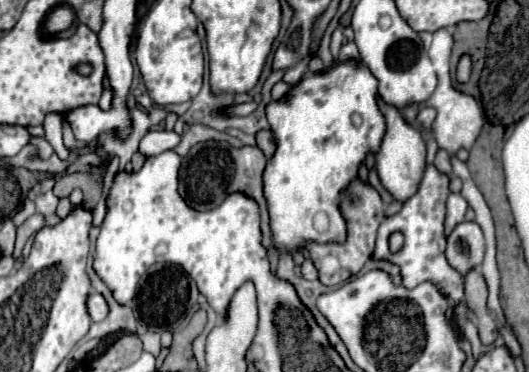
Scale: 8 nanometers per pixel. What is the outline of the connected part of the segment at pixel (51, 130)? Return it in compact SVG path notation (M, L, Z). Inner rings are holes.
M46 115L44 119L44 131L46 131L46 141L52 145L52 149L56 151L56 155L66 161L68 159L68 149L62 143L62 115Z

